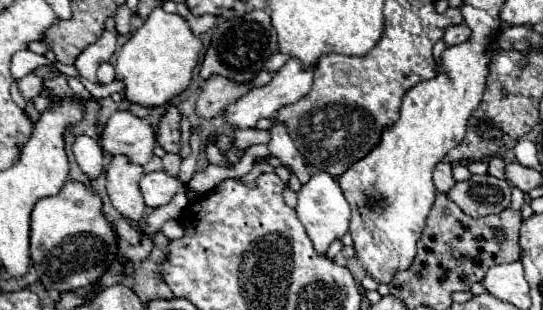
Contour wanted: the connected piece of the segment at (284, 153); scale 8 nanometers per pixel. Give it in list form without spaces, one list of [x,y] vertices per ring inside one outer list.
[[[273,122],[271,128],[269,128],[269,134],[271,134],[271,140],[269,140],[269,152],[271,152],[271,156],[275,156],[283,164],[291,166],[293,174],[297,174],[299,180],[305,184],[309,180],[309,170],[307,170],[307,166],[303,162],[303,156],[293,146],[293,142],[291,142],[291,138],[287,134],[285,124]]]

